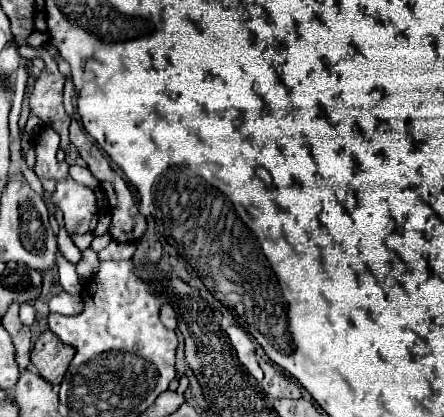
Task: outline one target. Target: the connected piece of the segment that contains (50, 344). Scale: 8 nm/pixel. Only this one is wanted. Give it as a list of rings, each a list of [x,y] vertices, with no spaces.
[[[48,329],[38,337],[32,349],[32,365],[46,381],[56,385],[62,381],[74,353],[76,349],[60,341],[60,337],[56,337],[56,333]]]

